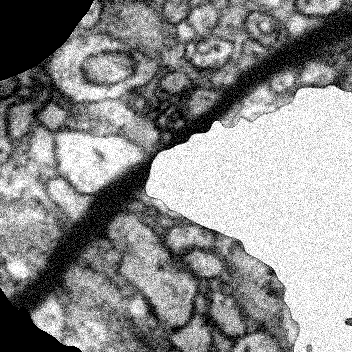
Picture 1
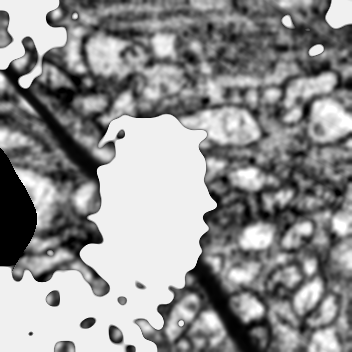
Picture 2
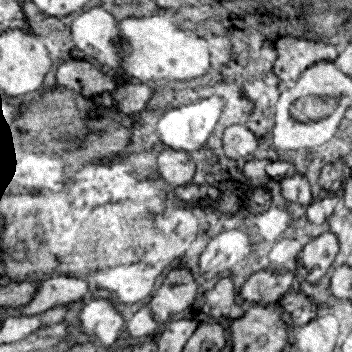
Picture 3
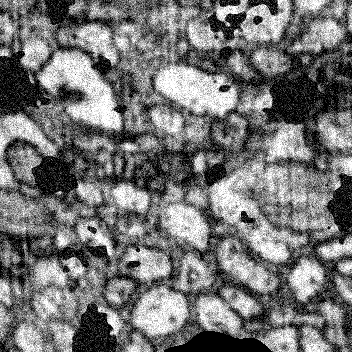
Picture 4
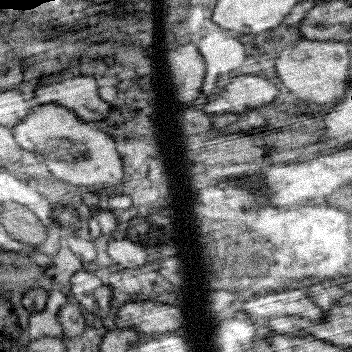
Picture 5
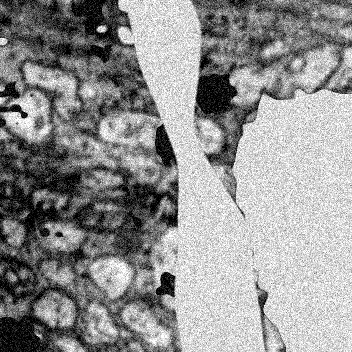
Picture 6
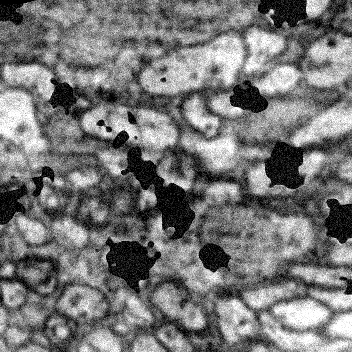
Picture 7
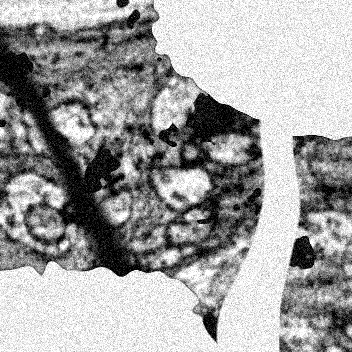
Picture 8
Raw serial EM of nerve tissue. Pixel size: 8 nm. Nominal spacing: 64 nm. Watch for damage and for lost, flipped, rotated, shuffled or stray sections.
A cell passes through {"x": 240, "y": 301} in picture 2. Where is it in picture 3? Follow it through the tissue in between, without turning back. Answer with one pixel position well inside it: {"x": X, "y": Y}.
{"x": 266, "y": 287}

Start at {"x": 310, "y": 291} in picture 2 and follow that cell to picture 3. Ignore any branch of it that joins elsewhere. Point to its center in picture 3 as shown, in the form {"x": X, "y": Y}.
{"x": 341, "y": 284}

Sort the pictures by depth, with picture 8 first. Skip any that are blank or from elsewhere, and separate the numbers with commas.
8, 3, 5, 4, 1, 7, 6, 2

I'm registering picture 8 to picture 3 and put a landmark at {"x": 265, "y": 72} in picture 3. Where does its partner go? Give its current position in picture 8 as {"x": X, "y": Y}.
{"x": 100, "y": 134}

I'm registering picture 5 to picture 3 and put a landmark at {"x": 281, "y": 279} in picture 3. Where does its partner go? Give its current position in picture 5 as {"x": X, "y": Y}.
{"x": 134, "y": 314}

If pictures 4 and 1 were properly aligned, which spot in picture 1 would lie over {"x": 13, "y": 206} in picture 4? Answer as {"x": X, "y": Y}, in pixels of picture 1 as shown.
{"x": 128, "y": 25}

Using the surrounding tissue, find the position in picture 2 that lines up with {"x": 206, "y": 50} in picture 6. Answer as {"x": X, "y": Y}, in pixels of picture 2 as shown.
{"x": 222, "y": 50}

